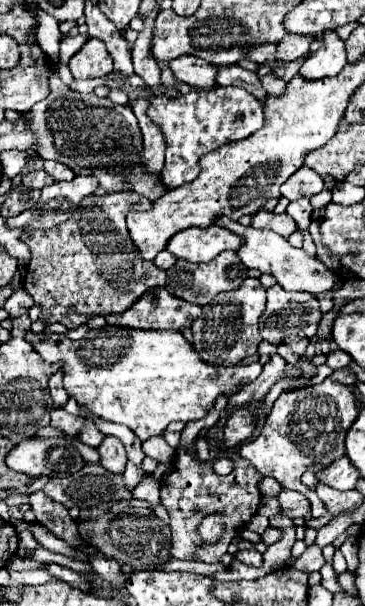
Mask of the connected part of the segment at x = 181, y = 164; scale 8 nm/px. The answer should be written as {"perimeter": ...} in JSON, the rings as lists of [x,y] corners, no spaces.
{"perimeter":[[[239,86],[193,88],[173,100],[151,98],[149,116],[165,134],[165,168],[161,172],[161,180],[167,188],[177,188],[195,180],[199,174],[199,158],[203,154],[227,142],[243,140],[263,126],[263,108],[259,100]]]}

